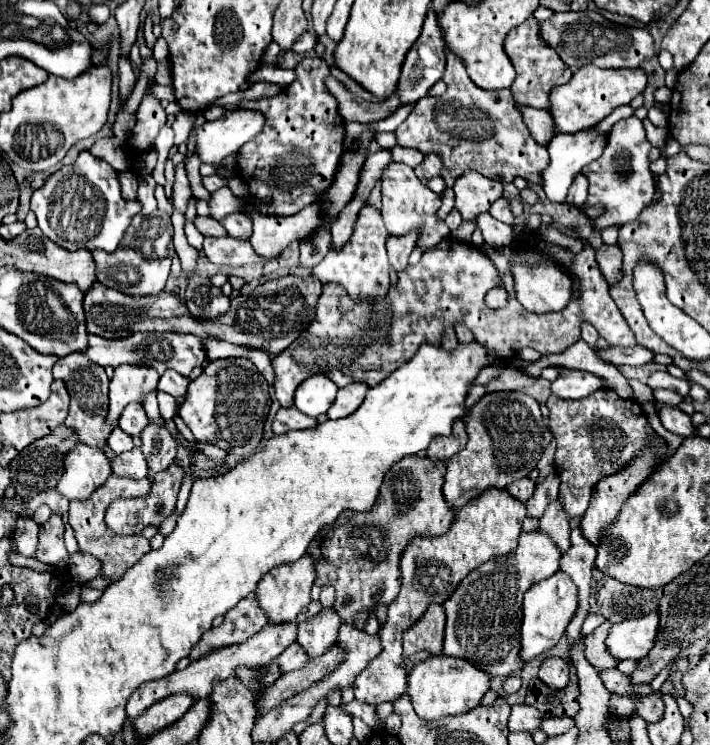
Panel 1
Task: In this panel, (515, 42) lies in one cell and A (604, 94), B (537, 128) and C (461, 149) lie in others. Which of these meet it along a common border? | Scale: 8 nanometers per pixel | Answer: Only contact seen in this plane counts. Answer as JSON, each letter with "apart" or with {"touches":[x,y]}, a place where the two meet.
{"A":{"touches":[556,87]},"B":{"touches":[534,107]},"C":{"touches":[514,96]}}

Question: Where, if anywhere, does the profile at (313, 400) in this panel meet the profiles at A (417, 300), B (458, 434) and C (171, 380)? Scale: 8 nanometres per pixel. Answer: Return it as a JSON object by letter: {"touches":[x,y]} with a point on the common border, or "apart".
{"A":{"touches":[311,376]},"B":"apart","C":"apart"}

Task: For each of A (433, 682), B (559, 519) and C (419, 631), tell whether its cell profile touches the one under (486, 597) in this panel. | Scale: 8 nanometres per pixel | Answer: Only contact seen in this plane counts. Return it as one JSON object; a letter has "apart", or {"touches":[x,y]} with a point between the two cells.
{"A":{"touches":[468,662]},"B":{"touches":[551,538]},"C":{"touches":[445,627]}}

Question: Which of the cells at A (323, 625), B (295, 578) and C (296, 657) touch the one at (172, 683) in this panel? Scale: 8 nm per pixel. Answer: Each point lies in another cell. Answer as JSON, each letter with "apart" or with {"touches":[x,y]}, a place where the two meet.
{"A":{"touches":[297,631]},"B":{"touches":[282,623]},"C":{"touches":[284,650]}}

